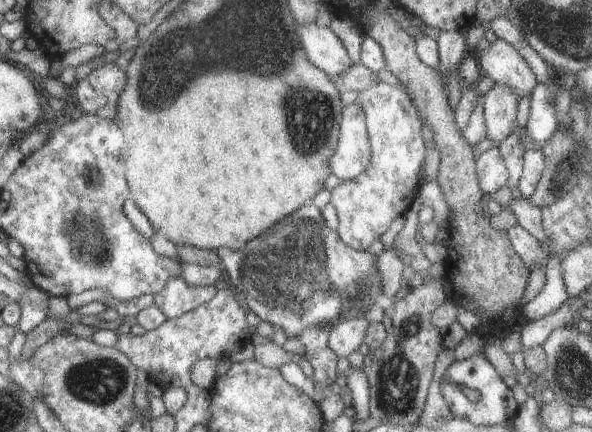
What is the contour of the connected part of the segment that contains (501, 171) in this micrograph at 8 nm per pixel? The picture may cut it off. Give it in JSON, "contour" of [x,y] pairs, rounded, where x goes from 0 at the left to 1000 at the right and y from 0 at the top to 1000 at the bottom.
{"contour":[[[836,336],[801,363],[801,391],[806,400],[811,442],[816,449],[824,451],[828,444],[836,444],[855,426],[858,403]]]}

